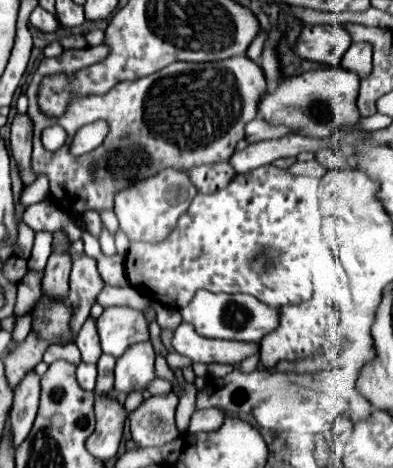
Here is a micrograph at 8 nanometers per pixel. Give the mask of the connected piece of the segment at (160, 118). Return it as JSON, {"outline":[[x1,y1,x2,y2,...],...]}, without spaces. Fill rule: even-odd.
{"outline":[[98,45,98,47,86,47,86,49,68,49,56,59,42,59,34,77,32,77,32,83,26,89,26,95,30,99,28,115,34,121,32,169,34,169,36,177,40,177,40,175,48,177,50,191,52,191,54,199,60,201,64,205,62,209,68,209,74,217,80,217,82,211,114,209,114,195,116,193,124,191,128,185,132,185,136,181,154,177,156,173,160,173,164,169,178,169,178,171,186,173,192,167,214,165,214,163,220,163,220,161,228,161,230,155,236,149,236,143,238,143,237,149,239,150,248,145,248,141,242,139,244,137,244,125,256,117,258,99,262,97,262,93,266,93,266,77,264,77,264,71,260,69,260,65,250,61,246,55,216,61,216,63,182,63,182,61,176,61,176,63,168,65,166,69,162,69,158,73,152,73,148,77,142,77,142,79,136,79,136,81,124,81,124,83,116,85,106,95,74,97,74,99,70,99,70,103,66,107,66,113,60,115,60,117,48,117,40,111,40,107,36,103,36,93,40,89,40,83,42,83,44,77,62,75,62,73,78,73,80,69,102,61,106,55,108,55,108,47],[100,119,106,121,108,127,110,127,104,143,100,147,96,147,94,151,86,153,86,155,74,157,70,153,70,141,74,139,76,131,80,127,84,127,88,123,94,123,94,121,100,121],[52,123,64,125,64,129,68,133,68,143,56,153,46,151,42,141,40,141,40,133,46,127,50,127]]}

